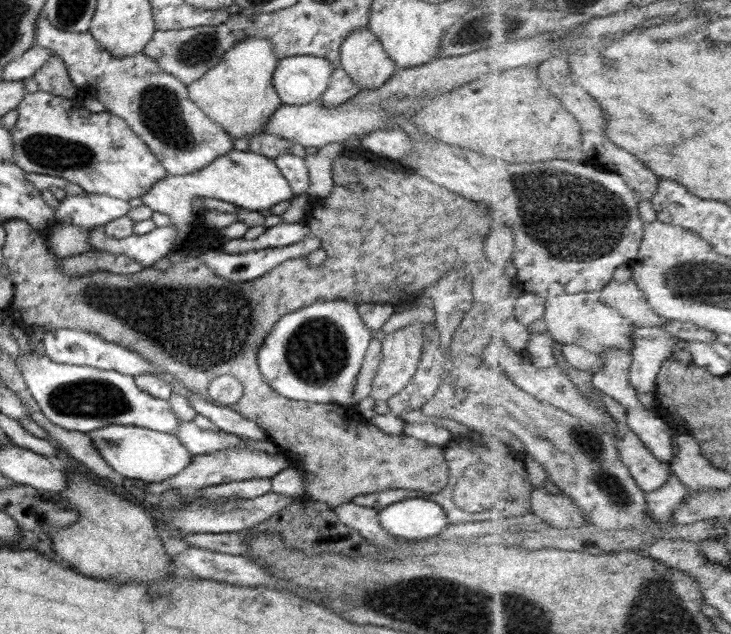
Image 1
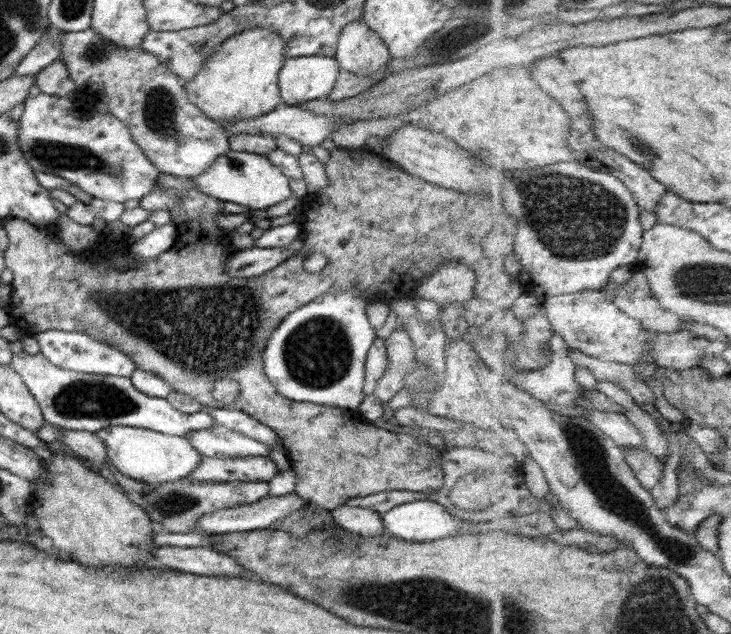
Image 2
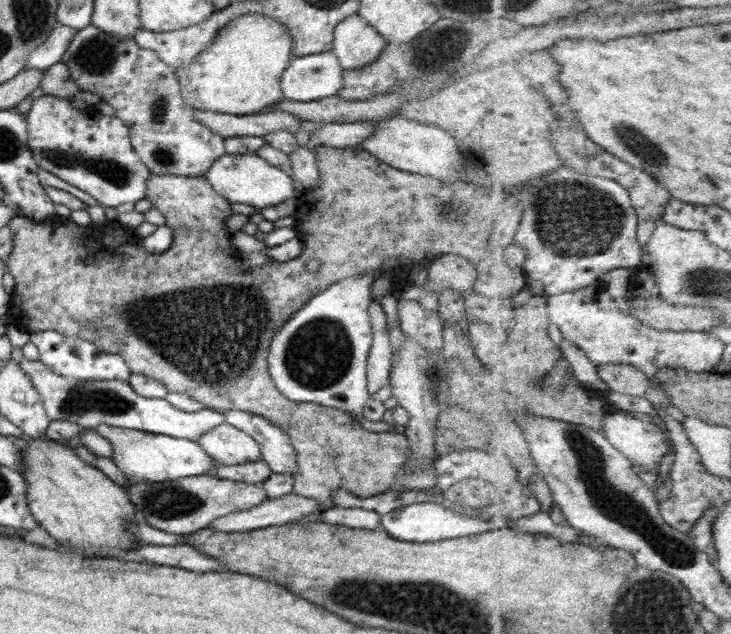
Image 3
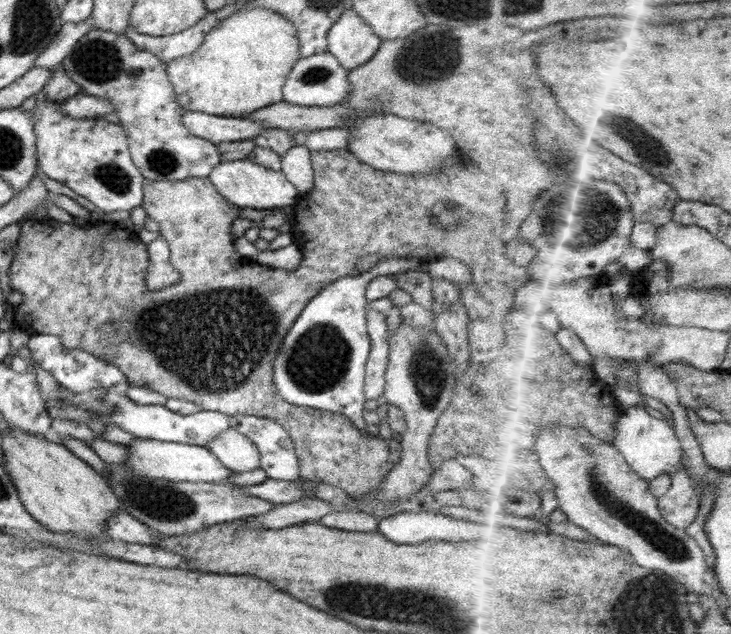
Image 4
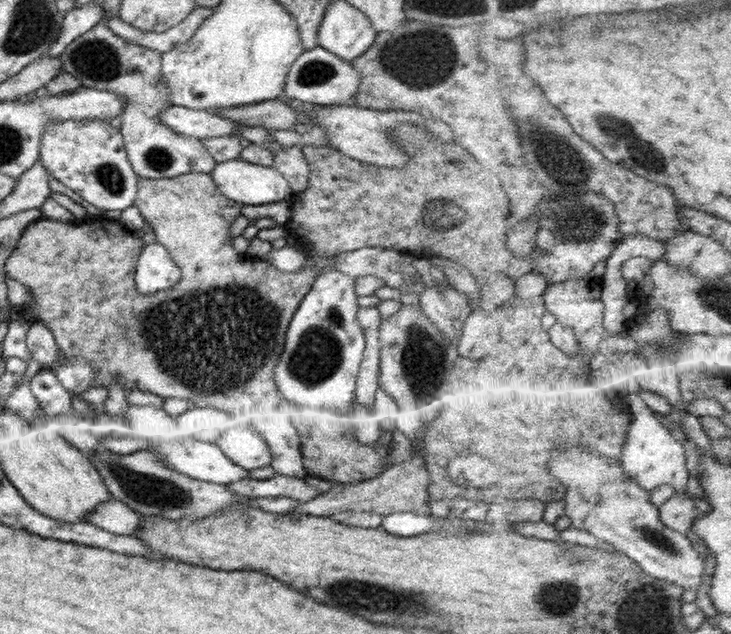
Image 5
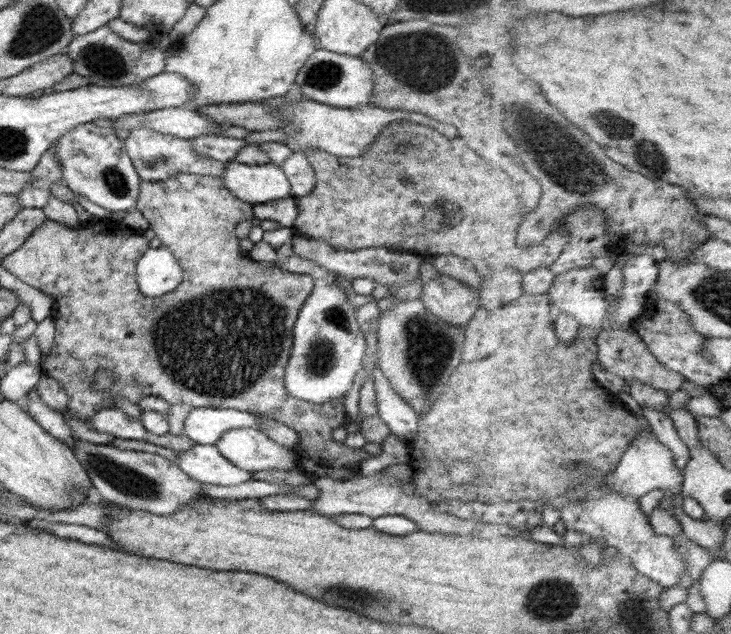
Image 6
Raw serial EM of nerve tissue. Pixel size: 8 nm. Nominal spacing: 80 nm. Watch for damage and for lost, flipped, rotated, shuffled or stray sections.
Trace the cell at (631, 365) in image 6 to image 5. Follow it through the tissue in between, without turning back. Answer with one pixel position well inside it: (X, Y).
(619, 359)

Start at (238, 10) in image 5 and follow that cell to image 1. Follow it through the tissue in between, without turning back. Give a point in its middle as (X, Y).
(238, 94)

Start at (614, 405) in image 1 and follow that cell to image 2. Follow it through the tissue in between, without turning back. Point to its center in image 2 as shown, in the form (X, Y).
(649, 470)

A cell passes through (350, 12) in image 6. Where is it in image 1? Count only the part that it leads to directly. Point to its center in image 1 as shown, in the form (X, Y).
(362, 58)

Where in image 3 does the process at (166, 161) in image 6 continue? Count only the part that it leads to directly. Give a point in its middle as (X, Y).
(144, 92)

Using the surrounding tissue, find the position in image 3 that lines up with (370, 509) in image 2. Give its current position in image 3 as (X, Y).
(370, 509)

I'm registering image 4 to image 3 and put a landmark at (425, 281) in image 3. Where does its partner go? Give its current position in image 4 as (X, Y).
(424, 285)

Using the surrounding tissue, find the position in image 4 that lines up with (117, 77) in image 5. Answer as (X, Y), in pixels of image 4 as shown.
(120, 81)

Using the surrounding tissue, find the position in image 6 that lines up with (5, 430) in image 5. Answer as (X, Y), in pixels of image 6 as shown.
(9, 427)

